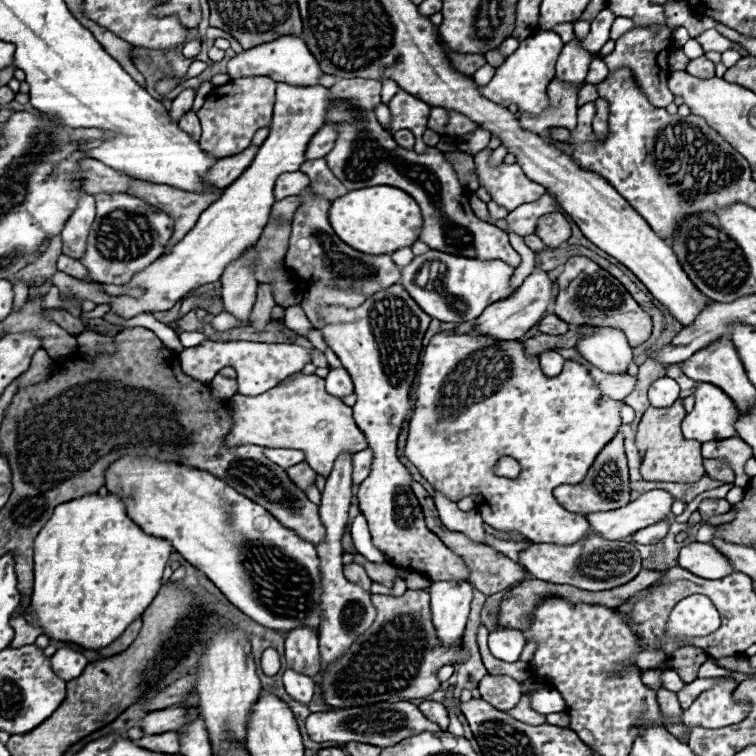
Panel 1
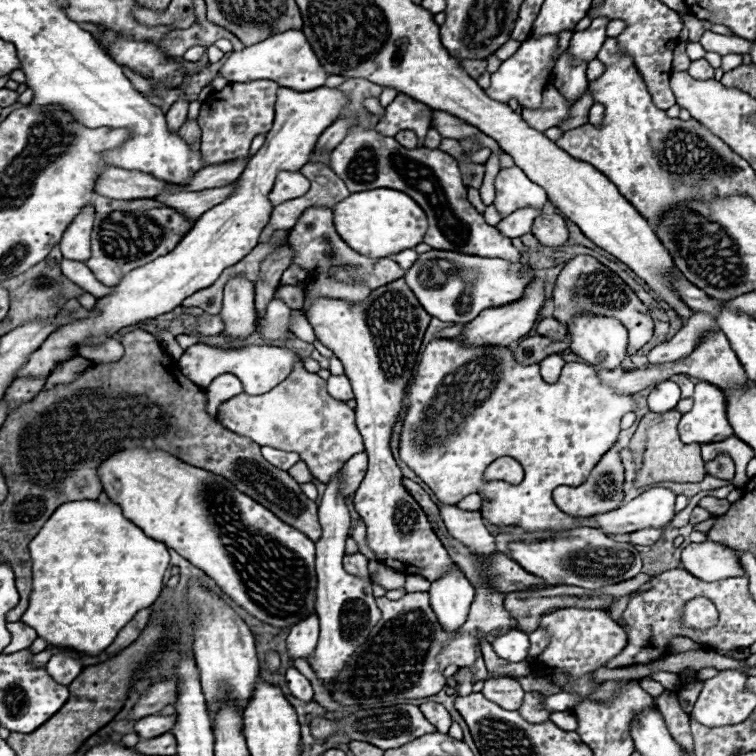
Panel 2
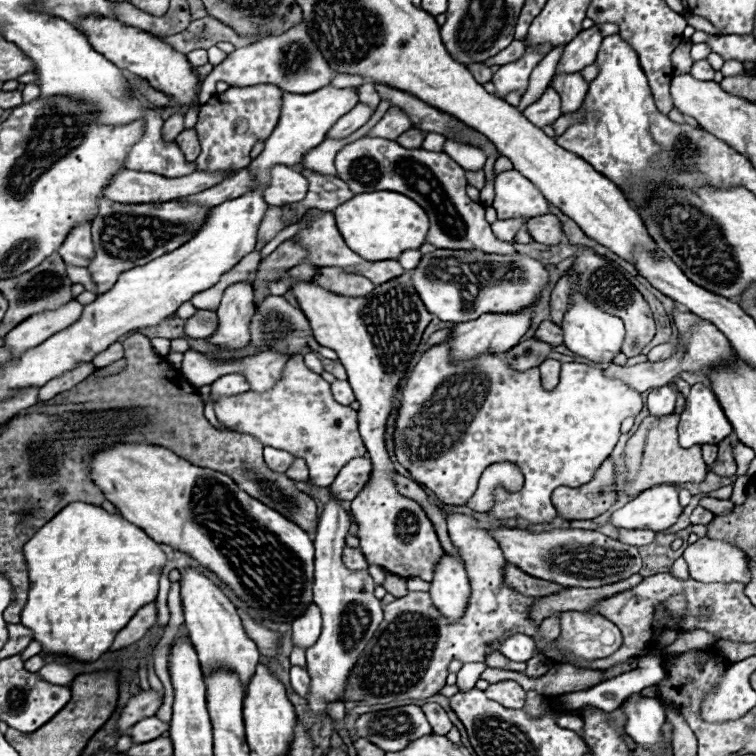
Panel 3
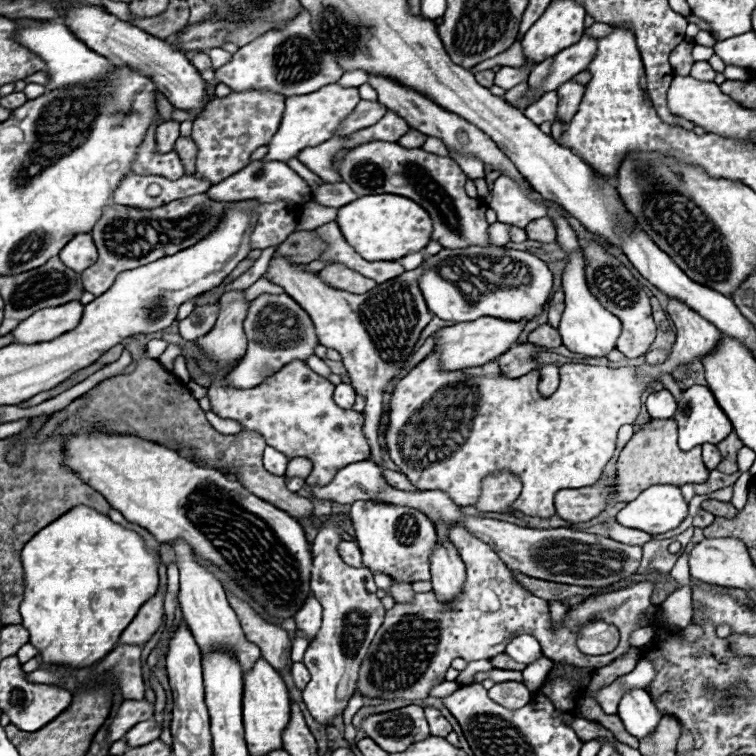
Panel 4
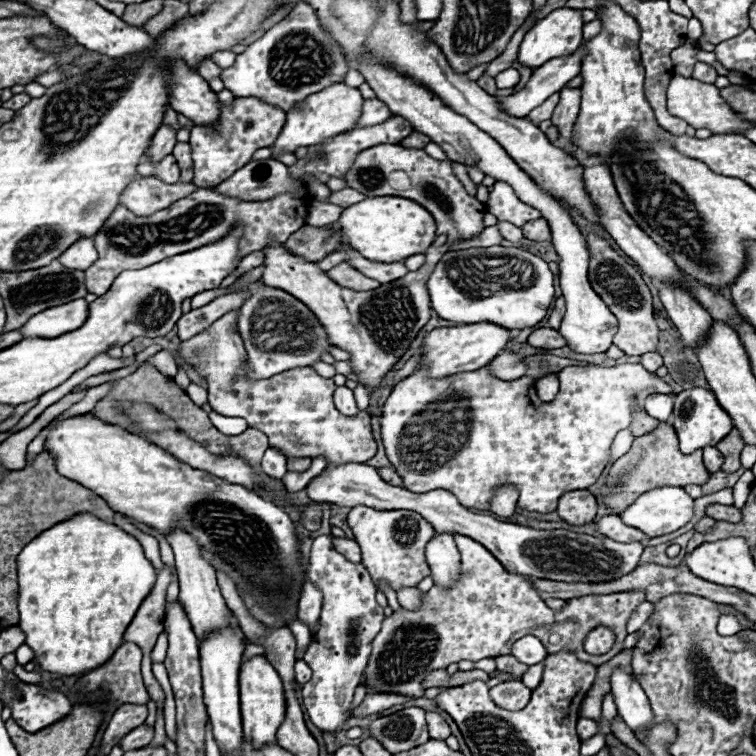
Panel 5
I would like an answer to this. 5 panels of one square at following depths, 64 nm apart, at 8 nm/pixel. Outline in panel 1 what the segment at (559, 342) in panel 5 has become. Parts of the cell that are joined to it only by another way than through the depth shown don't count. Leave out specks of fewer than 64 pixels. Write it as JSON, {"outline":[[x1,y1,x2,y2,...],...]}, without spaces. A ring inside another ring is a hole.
{"outline":[[554,314,544,316,544,318,540,320,538,328,540,328,540,332,544,332,544,334,554,334,554,336,560,336,560,334,566,334,566,332,568,332,568,324,566,324,564,320,560,320,558,316,554,316]]}

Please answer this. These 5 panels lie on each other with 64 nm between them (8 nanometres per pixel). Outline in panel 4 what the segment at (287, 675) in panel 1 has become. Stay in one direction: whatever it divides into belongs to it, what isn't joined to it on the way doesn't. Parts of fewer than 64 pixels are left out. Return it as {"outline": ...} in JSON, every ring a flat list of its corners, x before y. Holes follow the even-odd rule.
{"outline":[[302,662,292,664,292,678,294,678,294,684,296,684,298,690,306,688,306,684,310,680,310,674,308,674,308,670,306,670,306,666]]}

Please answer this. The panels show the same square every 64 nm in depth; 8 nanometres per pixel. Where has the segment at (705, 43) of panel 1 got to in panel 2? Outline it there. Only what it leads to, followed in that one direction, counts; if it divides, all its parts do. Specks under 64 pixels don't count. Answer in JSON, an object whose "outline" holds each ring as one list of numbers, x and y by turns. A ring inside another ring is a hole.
{"outline":[[704,32,700,38,700,44,708,50,708,52,718,52,718,54,748,54,750,52,750,40,738,38,738,36,722,36,722,34,714,34,714,32]]}

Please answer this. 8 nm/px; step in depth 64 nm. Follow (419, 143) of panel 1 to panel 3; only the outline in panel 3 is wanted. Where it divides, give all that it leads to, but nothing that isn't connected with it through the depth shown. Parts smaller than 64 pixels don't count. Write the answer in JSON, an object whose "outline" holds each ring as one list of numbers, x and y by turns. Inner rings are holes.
{"outline":[[390,106,388,112,384,114,384,118,368,132,368,136,380,136,380,138,396,140,396,136,400,136,400,132,406,132,412,126,414,124,406,112,402,112,396,106]]}

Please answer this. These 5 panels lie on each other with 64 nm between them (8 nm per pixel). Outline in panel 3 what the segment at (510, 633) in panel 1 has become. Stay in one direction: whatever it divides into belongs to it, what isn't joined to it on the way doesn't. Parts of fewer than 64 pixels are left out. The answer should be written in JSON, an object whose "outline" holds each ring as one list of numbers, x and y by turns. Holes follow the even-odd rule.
{"outline":[[514,634,500,642,500,654,514,662,528,662,534,656,534,640,528,634]]}

